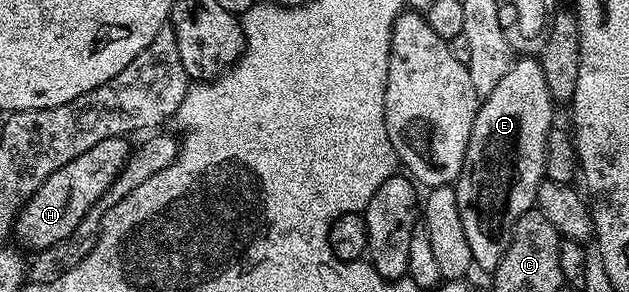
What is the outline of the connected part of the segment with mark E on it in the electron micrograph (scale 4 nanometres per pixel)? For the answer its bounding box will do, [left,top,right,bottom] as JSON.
[454,58,554,270]

